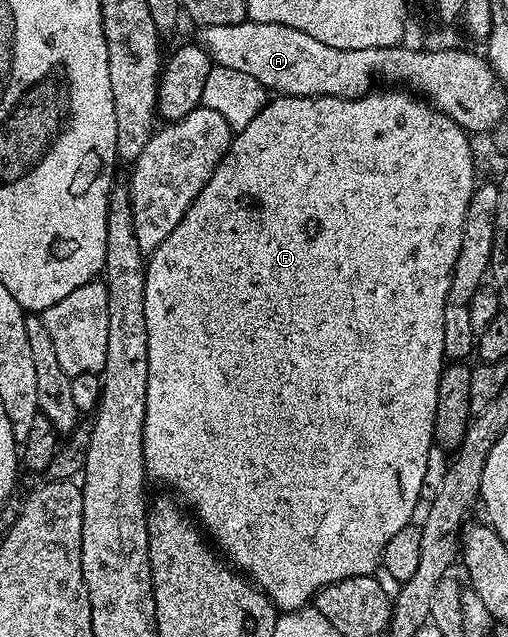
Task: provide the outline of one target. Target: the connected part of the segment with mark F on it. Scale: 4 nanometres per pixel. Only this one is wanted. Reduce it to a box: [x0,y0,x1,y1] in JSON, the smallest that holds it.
[143,88,477,612]

